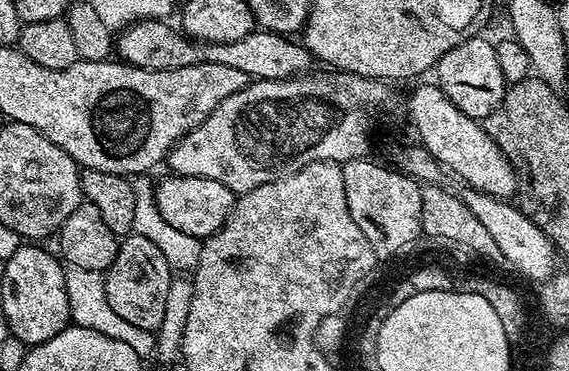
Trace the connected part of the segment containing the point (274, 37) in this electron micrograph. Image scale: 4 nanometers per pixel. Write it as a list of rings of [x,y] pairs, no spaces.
[[[149,18],[124,26],[117,34],[117,54],[128,66],[149,67],[151,70],[185,68],[193,64],[225,64],[228,68],[241,68],[253,80],[264,78],[290,79],[290,74],[299,74],[313,65],[307,49],[290,37],[275,34],[272,30],[252,29],[241,40],[232,42],[197,42],[178,29],[166,26],[167,22]]]

